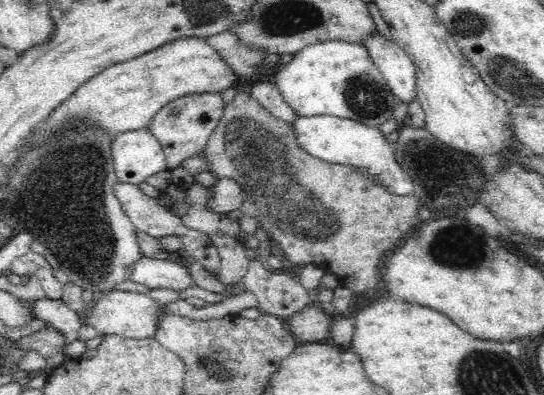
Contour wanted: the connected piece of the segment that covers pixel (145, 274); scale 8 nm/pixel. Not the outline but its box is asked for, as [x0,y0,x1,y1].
[129,256,197,290]

